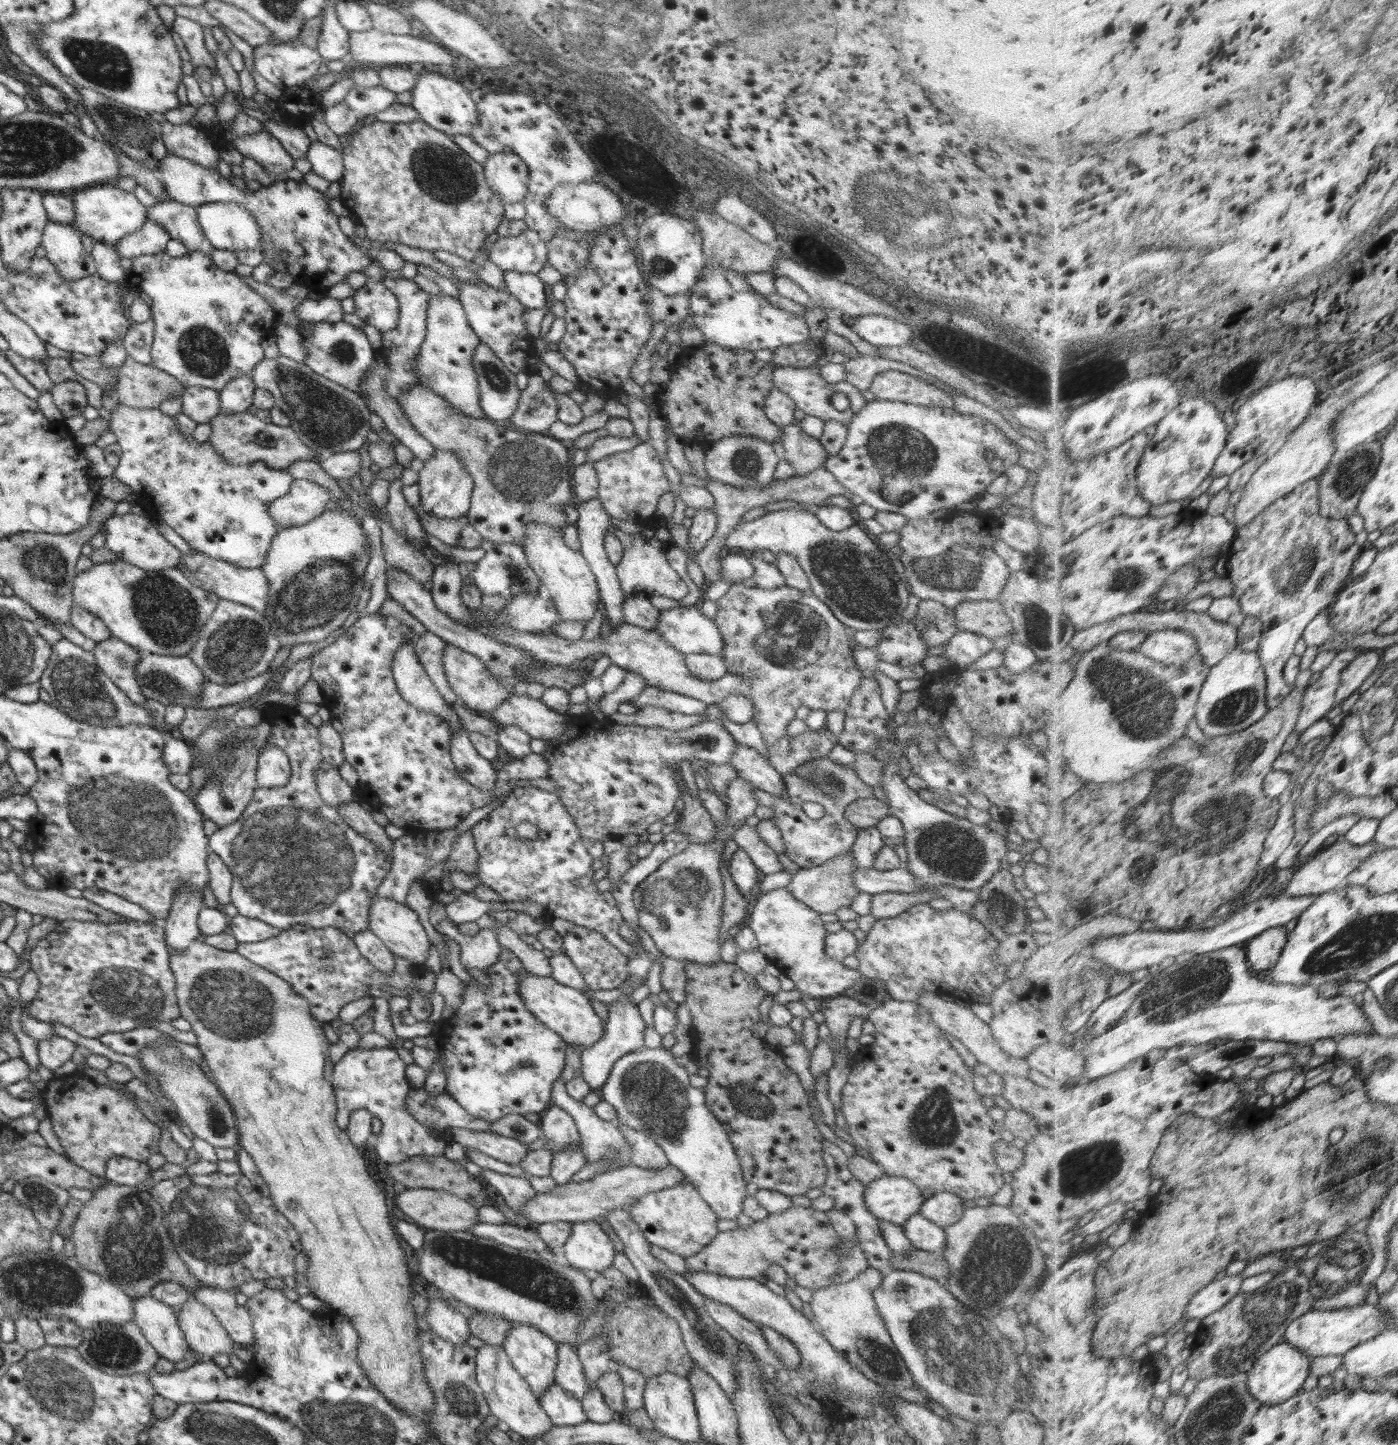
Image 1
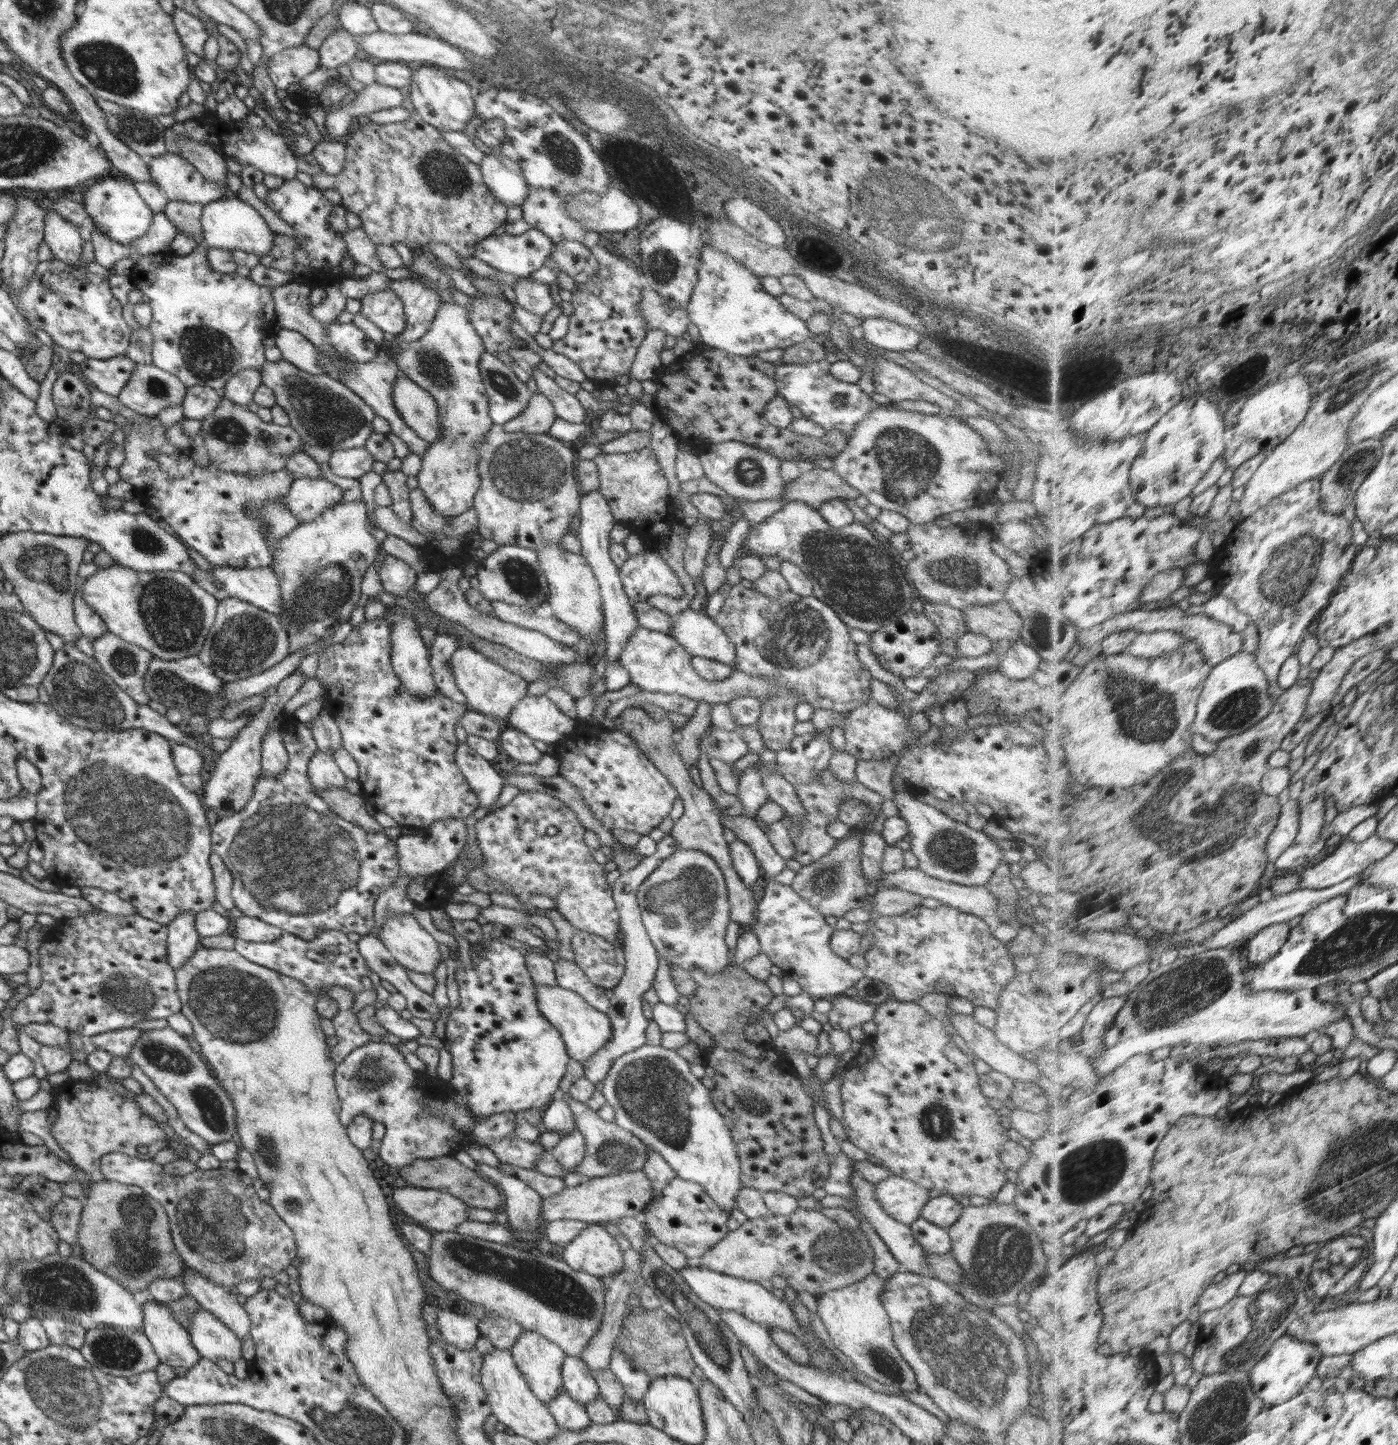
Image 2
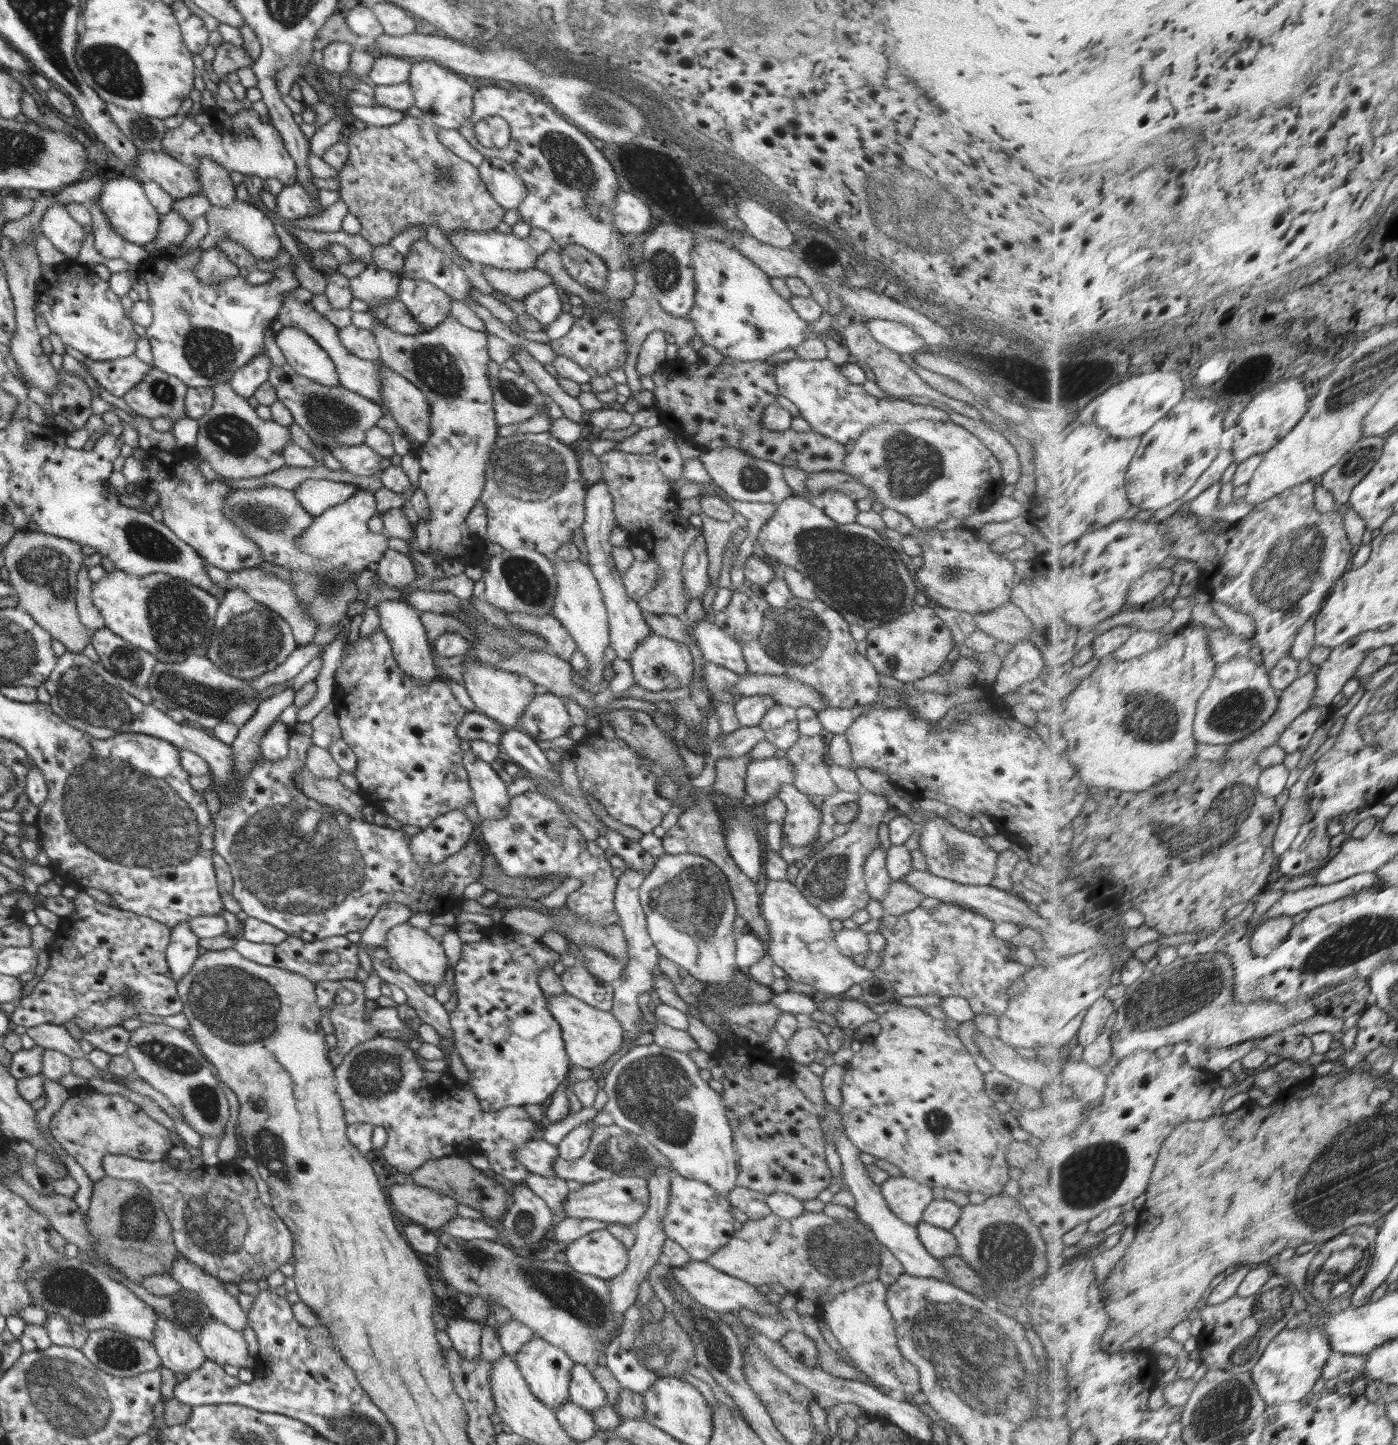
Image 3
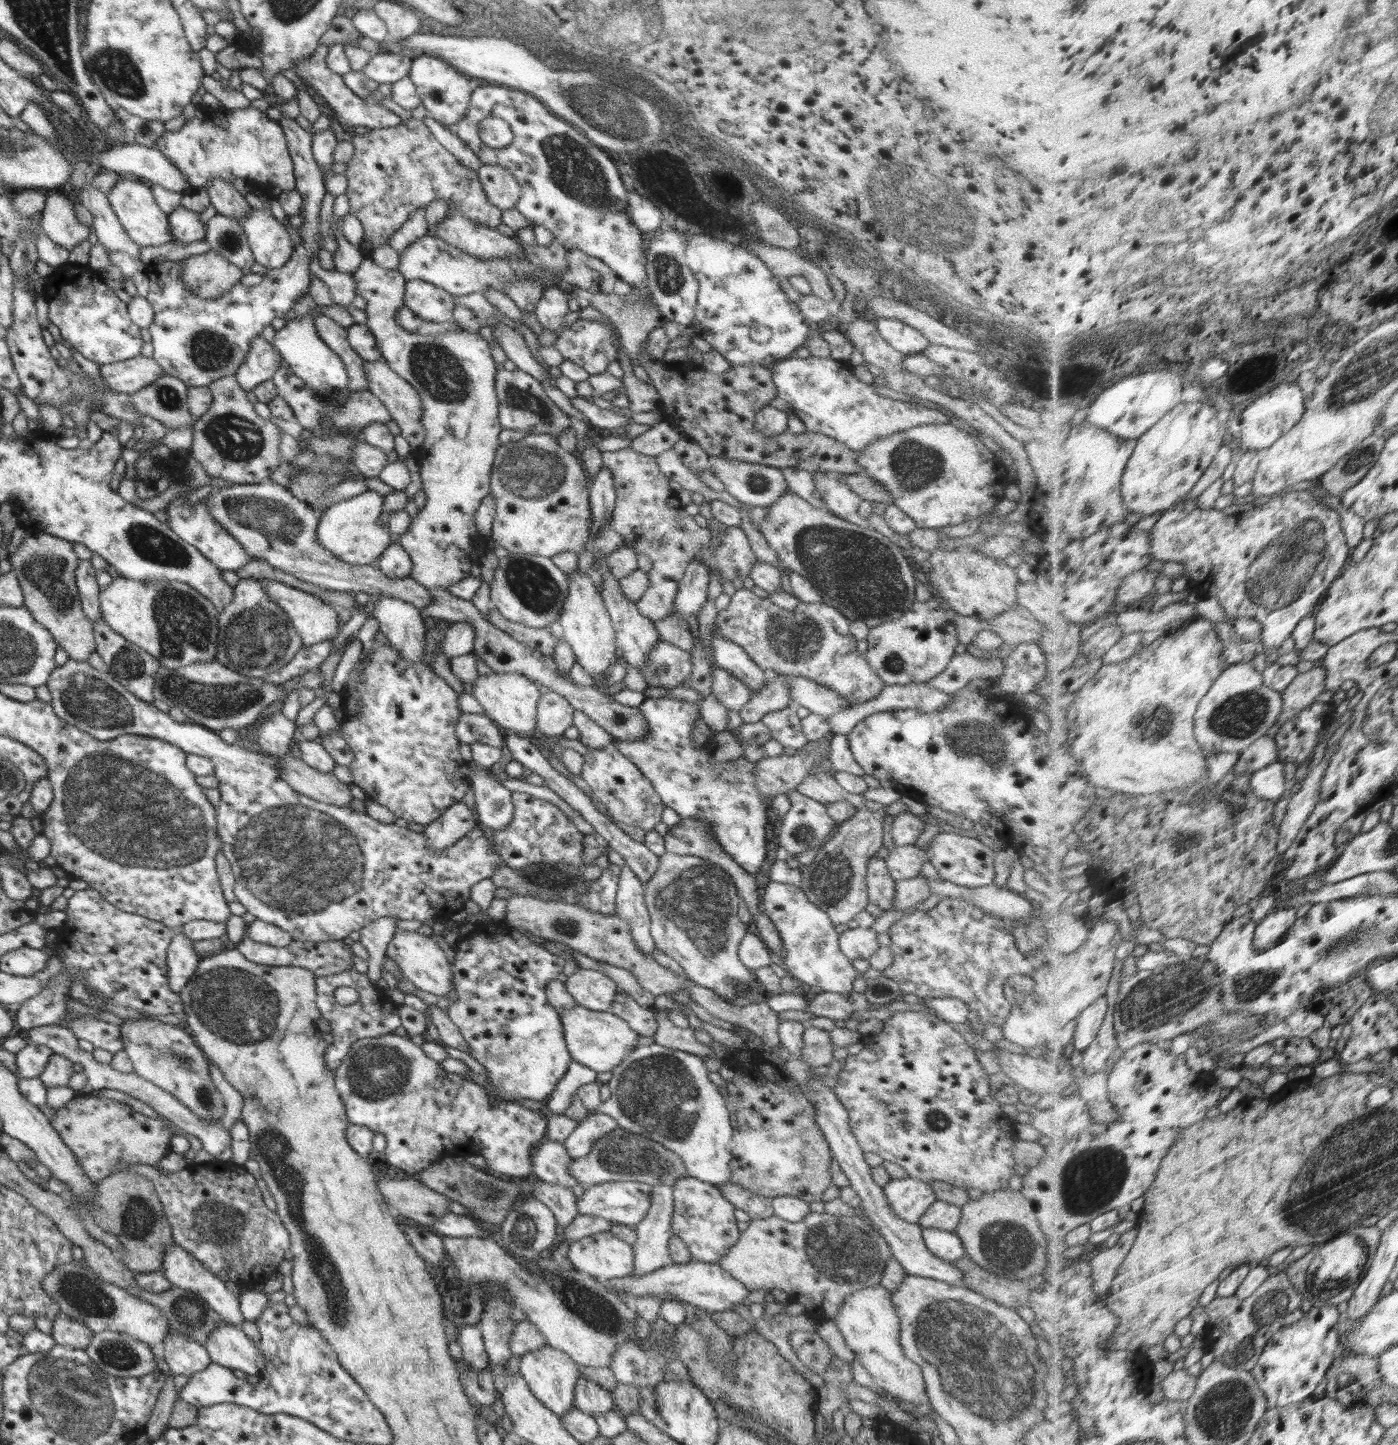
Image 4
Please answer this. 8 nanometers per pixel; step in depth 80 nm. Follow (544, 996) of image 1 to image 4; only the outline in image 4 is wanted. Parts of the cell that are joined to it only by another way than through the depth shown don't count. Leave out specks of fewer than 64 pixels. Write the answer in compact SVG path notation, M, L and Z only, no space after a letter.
M575 1004L572 1008L563 1008L558 1016L571 1058L597 1073L614 1070L638 1044L639 1035L610 1011L600 1012Z

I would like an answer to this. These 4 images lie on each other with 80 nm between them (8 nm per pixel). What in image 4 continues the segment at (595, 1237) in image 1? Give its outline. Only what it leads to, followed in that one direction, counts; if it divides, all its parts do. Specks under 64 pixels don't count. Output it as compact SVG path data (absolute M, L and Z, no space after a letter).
M611 1231L571 1241L568 1258L576 1271L601 1281L630 1276L634 1270L633 1246Z

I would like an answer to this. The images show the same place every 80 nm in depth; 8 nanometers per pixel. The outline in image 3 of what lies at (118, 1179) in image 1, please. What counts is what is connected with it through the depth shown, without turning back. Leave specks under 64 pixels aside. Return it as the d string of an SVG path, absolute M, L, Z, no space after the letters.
M107 1154L104 1159L102 1159L102 1166L104 1168L105 1174L112 1178L117 1178L120 1180L130 1180L140 1183L145 1186L154 1197L156 1197L160 1204L162 1205L163 1211L168 1217L172 1236L175 1247L180 1255L187 1258L193 1265L199 1266L206 1274L211 1274L215 1276L221 1283L230 1282L232 1284L237 1284L242 1282L242 1280L254 1280L258 1281L264 1276L270 1275L272 1272L276 1272L281 1264L286 1264L290 1257L293 1256L293 1242L291 1230L282 1222L282 1219L276 1214L276 1211L270 1206L267 1207L260 1199L259 1192L257 1191L257 1186L255 1181L244 1172L238 1165L233 1162L221 1162L218 1166L200 1166L196 1170L174 1170L165 1161L159 1162L149 1162L142 1161L139 1159L131 1158L130 1156L124 1154Z

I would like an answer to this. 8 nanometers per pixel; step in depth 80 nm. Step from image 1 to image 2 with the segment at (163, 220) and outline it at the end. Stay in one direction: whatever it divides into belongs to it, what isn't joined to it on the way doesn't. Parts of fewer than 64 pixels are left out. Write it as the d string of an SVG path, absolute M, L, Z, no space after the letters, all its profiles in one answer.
M170 201L162 211L165 217L179 230L178 234L186 235L198 245L205 245L201 216L203 204L187 203L182 201Z

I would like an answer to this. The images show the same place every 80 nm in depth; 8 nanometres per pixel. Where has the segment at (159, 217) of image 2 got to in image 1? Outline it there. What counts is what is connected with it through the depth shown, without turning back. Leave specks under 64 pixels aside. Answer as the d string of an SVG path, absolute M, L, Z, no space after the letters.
M147 219L141 230L124 236L116 245L121 258L136 258L144 254L152 254L166 250L170 236L155 222Z

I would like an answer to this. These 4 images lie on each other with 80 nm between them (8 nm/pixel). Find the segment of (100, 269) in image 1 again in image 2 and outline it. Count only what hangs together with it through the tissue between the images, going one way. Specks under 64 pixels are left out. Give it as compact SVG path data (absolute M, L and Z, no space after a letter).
M94 227L92 229L92 246L94 247L94 254L96 256L96 264L107 268L110 276L115 274L112 266L115 262L122 260L122 258L131 258L134 263L138 262L141 254L131 249L128 245L118 244L114 240L108 240L100 229Z

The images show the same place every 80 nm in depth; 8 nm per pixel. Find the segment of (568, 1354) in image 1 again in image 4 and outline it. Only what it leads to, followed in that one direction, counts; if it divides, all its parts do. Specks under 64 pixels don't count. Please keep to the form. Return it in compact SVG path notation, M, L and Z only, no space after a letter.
M580 1374L574 1387L574 1406L586 1415L604 1415L615 1408L610 1391Z

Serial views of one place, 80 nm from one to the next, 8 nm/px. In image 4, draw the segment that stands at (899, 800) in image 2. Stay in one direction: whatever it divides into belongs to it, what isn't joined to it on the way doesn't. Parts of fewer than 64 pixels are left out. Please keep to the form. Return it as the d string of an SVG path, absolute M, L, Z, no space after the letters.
M954 829L942 830L925 850L928 860L936 868L940 879L974 889L994 883L994 855L990 847L976 838L960 835Z

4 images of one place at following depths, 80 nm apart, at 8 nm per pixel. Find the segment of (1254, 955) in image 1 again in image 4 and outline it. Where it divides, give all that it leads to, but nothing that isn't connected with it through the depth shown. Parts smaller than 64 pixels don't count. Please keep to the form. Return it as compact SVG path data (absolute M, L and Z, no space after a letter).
M1296 908L1276 909L1258 923L1254 940L1255 948L1262 951L1276 948L1278 944L1282 944L1286 934L1290 932L1298 920Z

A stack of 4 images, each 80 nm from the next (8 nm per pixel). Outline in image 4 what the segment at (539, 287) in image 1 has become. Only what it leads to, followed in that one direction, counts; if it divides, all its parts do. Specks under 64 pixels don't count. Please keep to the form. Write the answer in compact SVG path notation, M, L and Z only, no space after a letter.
M550 286L544 287L540 300L536 303L533 313L536 314L538 322L555 333L560 333L564 324L564 318L568 314L568 297L571 294L566 287Z

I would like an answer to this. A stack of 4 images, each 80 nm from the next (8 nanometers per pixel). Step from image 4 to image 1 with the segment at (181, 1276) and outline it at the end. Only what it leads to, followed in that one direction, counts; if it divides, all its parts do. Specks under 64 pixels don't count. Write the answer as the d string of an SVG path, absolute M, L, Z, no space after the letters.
M200 1285L192 1295L214 1313L237 1348L246 1348L255 1352L252 1319L245 1307L238 1306L236 1291Z

